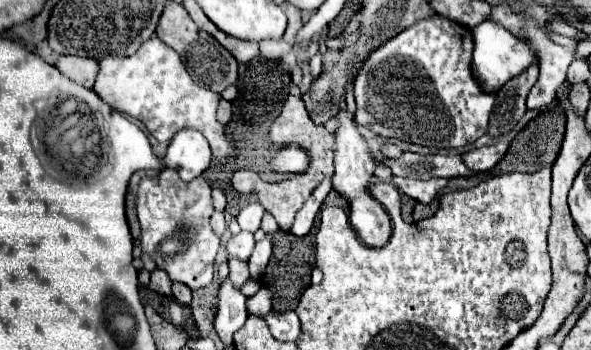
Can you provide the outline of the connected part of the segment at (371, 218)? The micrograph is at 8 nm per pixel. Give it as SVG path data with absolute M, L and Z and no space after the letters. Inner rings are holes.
M346 101L338 103L338 115L336 115L338 127L334 131L336 137L336 151L334 151L334 175L332 175L332 183L334 189L348 197L350 201L350 225L354 227L358 239L366 245L372 247L382 247L388 243L390 235L392 235L392 223L384 211L384 207L368 193L368 185L372 183L372 175L374 175L374 167L376 167L376 159L370 151L368 141L360 135L354 117L348 113Z

